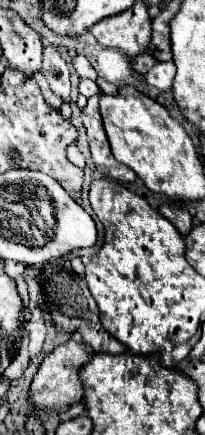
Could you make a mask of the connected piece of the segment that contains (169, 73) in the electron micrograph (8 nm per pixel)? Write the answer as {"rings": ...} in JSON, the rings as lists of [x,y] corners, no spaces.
{"rings":[[[171,61],[167,63],[155,63],[155,67],[145,75],[147,83],[161,89],[161,91],[169,91],[171,83],[175,77],[175,65]]]}

